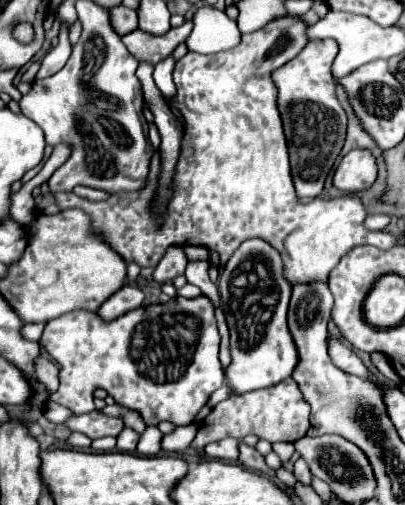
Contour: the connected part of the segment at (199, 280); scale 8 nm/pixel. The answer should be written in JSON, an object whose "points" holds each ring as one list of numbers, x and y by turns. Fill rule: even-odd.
{"points":[[188,262,184,276,188,278,190,284,198,286,202,290,202,294,218,308,220,306,220,296,218,296,218,288,216,284,208,278,208,262]]}

